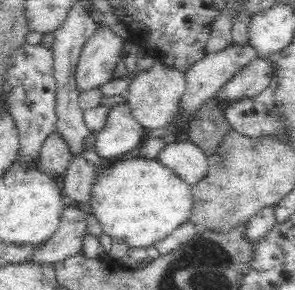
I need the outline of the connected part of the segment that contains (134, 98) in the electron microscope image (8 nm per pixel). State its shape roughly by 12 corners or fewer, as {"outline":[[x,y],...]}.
{"outline":[[155,60],[128,83],[126,103],[147,131],[163,128],[186,73]]}

